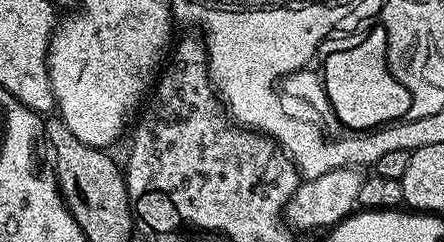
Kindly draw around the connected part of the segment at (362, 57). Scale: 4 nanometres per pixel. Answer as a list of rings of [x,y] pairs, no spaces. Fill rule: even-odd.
[[[366,40],[360,47],[341,46],[337,48],[338,52],[331,53],[325,60],[323,81],[332,115],[337,115],[349,130],[372,130],[390,123],[390,113],[385,111],[389,101],[385,84],[391,76],[387,76],[387,60],[383,60],[383,67],[379,67],[379,44],[384,44],[384,40]],[[368,64],[375,67],[368,68]]]

